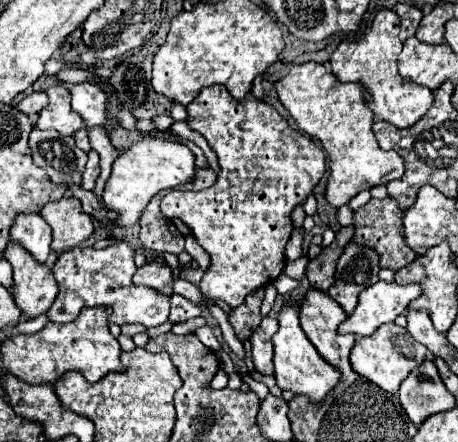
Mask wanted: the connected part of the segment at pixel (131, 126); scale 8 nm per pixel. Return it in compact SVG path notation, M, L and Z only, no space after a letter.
M120 106L120 112L118 112L118 119L120 120L120 123L122 124L123 128L126 128L127 130L136 130L136 132L141 131L137 130L135 127L135 118L132 115L132 113L129 110L126 110L124 106Z

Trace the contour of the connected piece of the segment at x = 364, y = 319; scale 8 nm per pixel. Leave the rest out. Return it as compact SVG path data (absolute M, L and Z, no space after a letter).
M376 282L360 294L356 310L338 326L338 332L370 336L380 324L394 322L394 318L420 294L422 290L418 284L400 286L396 282Z

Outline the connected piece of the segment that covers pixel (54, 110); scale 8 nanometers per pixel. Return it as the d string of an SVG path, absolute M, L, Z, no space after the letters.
M56 84L56 86L50 86L46 94L50 102L40 112L40 118L36 124L40 130L54 128L64 136L72 136L76 130L84 126L84 120L80 120L80 116L76 116L76 112L70 106L70 92L66 88Z

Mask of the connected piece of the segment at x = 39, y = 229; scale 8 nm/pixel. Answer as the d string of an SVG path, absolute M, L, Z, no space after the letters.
M40 214L18 216L10 228L10 242L26 248L38 264L44 264L50 256L50 226L40 218Z

